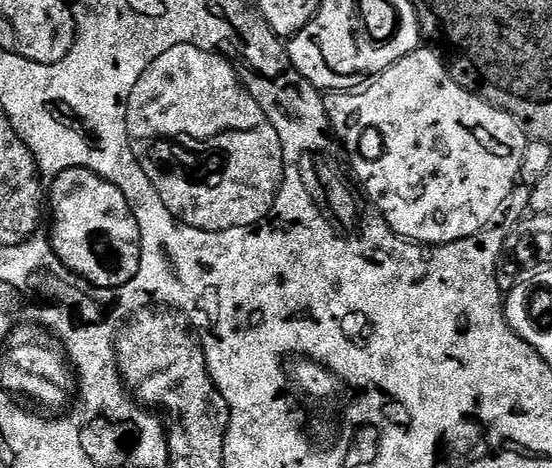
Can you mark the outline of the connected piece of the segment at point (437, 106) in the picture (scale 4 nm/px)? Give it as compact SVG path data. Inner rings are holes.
M419 48L413 50L408 56L404 56L400 60L396 60L396 64L392 64L388 69L379 74L365 88L359 89L357 92L330 92L325 95L327 114L332 116L332 126L335 131L338 130L342 134L346 134L346 142L352 149L358 150L354 154L354 174L358 178L362 178L362 182L366 185L366 190L374 198L382 198L385 194L390 194L394 190L393 182L399 182L402 186L410 186L414 182L414 174L422 181L423 190L419 192L415 198L382 198L376 207L377 213L385 218L390 229L404 238L408 242L421 244L423 246L443 246L444 244L452 244L456 240L464 240L470 238L473 234L481 234L483 230L491 225L490 217L501 208L506 202L506 197L510 194L510 189L515 185L519 185L520 179L518 172L522 163L522 153L526 151L528 135L521 122L517 118L513 118L507 114L505 110L490 105L483 98L479 98L477 94L470 94L464 88L457 86L450 78L449 69L444 61L443 55L437 49L426 50L427 48ZM373 146L403 146L406 150L398 150L395 154L390 154L385 158L382 154L373 154L370 149Z

